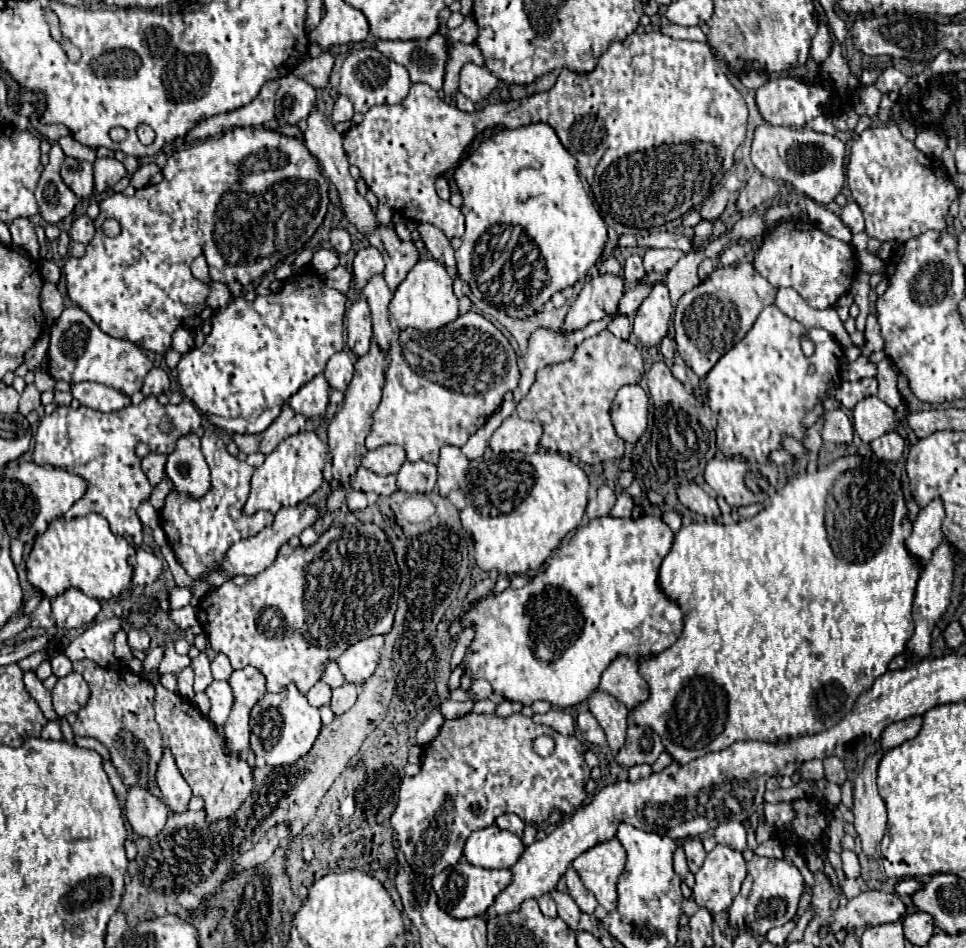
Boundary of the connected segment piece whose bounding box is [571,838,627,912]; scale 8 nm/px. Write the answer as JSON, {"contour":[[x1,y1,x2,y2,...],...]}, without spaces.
{"contour":[[617,838,595,844,573,860,573,870,579,874,585,888,589,888,597,902,609,912,617,904,617,878,625,868,625,848]]}

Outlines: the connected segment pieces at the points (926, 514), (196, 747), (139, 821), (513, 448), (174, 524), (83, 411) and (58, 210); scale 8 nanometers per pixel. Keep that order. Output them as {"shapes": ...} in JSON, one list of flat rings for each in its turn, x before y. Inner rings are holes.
{"shapes":[[[933,500,927,508,923,508,917,514,917,520,913,524,913,532,905,540,909,554,921,566,931,560,935,548,943,542,943,532,941,532,943,518,945,518,945,510,943,510,941,500]],[[157,684,155,690,155,720,181,776,191,786,193,796,201,796,205,800,205,810,211,820,229,818,253,790,253,774,249,764,223,748,215,726,195,708,193,702,165,690,161,684]],[[131,788,125,800,125,816,133,832,145,838,157,836,167,820,169,808,145,788]],[[517,414,503,420,489,440,493,452,525,452,533,454,539,448,543,428,537,422,521,420]],[[207,430,203,434,201,450,211,468,213,488,201,500,191,500,187,496,181,496,179,492,169,492,167,502,159,512,161,526,165,530,167,542,175,552,175,558,187,570,187,574,193,574,197,578,217,566,231,544,247,536,255,536,273,520,273,514,269,512,257,512,253,516,243,516,241,512,249,496,249,482,253,476,253,468,247,462,231,456,223,440,213,430]],[[147,396,139,406,125,406,109,414,93,412,85,406,79,406,77,410,61,406,39,422,37,434,33,438,33,462,63,468,71,474,81,476,87,482,83,498,77,500,63,514,65,520,85,516,91,512,101,514,109,522,113,534,125,536,131,544,139,546,143,540,143,528,137,518,137,508,143,500,149,498,153,486,141,470,141,460,135,454,135,446,139,442,145,442,153,452,169,454,173,452,177,436,183,436,185,432,195,432,199,426,201,412,187,400,183,400,177,406,161,406,155,396],[161,418,171,418,171,432,163,432,159,428]],[[55,142,51,152,49,152,49,164,45,166,39,184,37,184,37,202,39,202,39,210,45,222,49,224,57,224,61,222,65,216,69,216,77,204,77,196,73,196,73,192,69,192,69,188,65,188,61,176,59,176,59,168,65,160,65,154,61,150,61,146]]]}

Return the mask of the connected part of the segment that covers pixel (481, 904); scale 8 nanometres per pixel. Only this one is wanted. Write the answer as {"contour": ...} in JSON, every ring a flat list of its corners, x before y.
{"contour":[[459,860,453,868,447,868,445,872,433,876,431,886,433,892,437,894,439,908,449,916,463,920,463,918,483,916,485,910,493,904,495,896,509,886,511,878,513,878,511,870,487,870,487,868,477,868,465,860]]}

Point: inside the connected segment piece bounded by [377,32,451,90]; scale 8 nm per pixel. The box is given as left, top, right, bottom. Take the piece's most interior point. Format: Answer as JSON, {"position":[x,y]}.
{"position":[425,60]}

